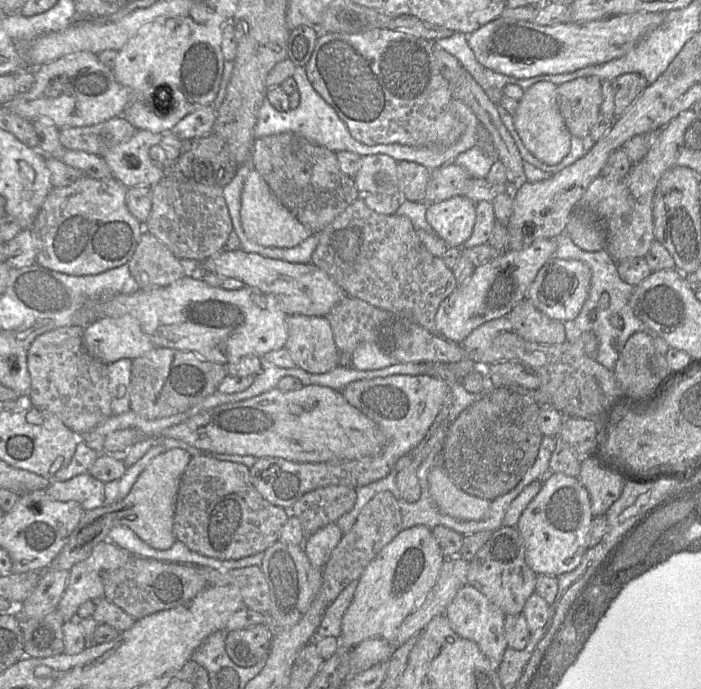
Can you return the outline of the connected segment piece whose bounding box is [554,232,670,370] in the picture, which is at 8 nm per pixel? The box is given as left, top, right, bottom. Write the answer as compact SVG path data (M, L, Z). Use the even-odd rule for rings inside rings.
M564 232L556 238L557 249L554 256L560 259L579 260L584 262L591 271L590 289L588 297L583 304L576 318L563 322L566 331L566 340L574 340L585 331L592 331L598 339L599 348L597 361L609 370L613 370L620 351L624 347L628 338L636 332L648 334L654 343L656 350L665 356L669 350L669 345L663 338L653 336L654 332L647 324L640 320L630 306L630 297L634 291L634 286L624 282L617 272L617 262L613 260L606 249L596 252L589 252L579 248ZM612 315L618 315L623 320L623 326L617 328L610 322ZM615 339L618 339L617 346L613 346Z

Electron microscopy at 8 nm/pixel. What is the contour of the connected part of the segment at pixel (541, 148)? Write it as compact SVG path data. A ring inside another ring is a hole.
M538 82L524 91L514 116L515 128L525 147L547 165L560 163L570 152L572 135L559 112L556 102L557 86Z

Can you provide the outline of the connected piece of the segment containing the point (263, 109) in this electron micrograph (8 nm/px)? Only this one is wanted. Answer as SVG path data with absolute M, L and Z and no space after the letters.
M297 66L295 68L295 72L294 72L292 78L294 79L294 81L297 84L297 91L300 95L300 103L299 103L298 107L295 109L289 109L286 112L280 112L280 111L277 111L270 104L270 102L268 101L267 98L265 98L265 100L263 101L263 103L259 109L258 119L257 119L255 127L254 127L255 139L258 139L258 138L264 137L264 136L281 133L281 132L295 132L297 134L304 136L305 138L307 138L308 140L316 143L316 144L319 144L321 146L324 146L324 147L332 150L335 153L340 152L340 151L350 151L350 152L356 153L360 156L376 155L376 154L385 154L385 155L391 156L389 153L386 153L386 152L382 153L381 151L379 151L380 148L374 148L374 147L378 147L378 146L366 145L362 142L359 142L358 140L354 139L351 136L347 126L337 115L336 111L317 93L317 91L311 85L310 81L307 78L305 67Z

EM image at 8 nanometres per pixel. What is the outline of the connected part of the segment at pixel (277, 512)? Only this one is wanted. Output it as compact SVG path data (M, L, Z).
M191 456L182 475L173 519L173 534L191 551L220 560L263 553L279 540L290 510L274 506L254 488L249 468L240 463Z

